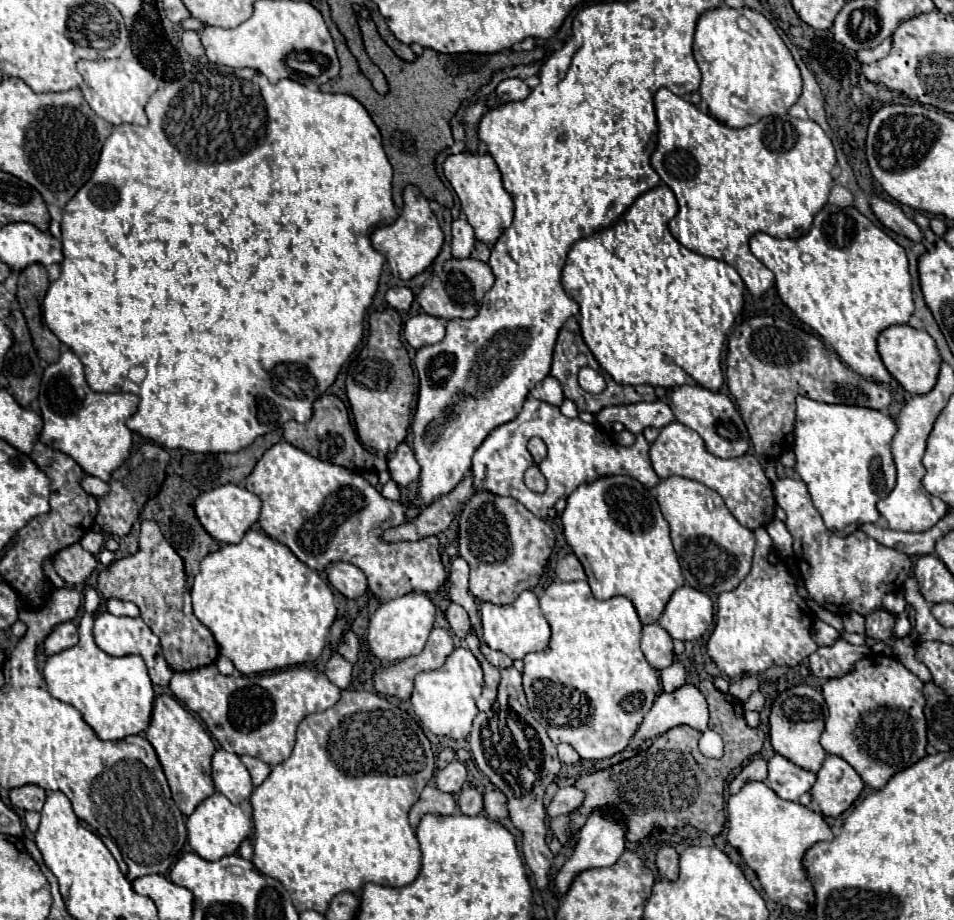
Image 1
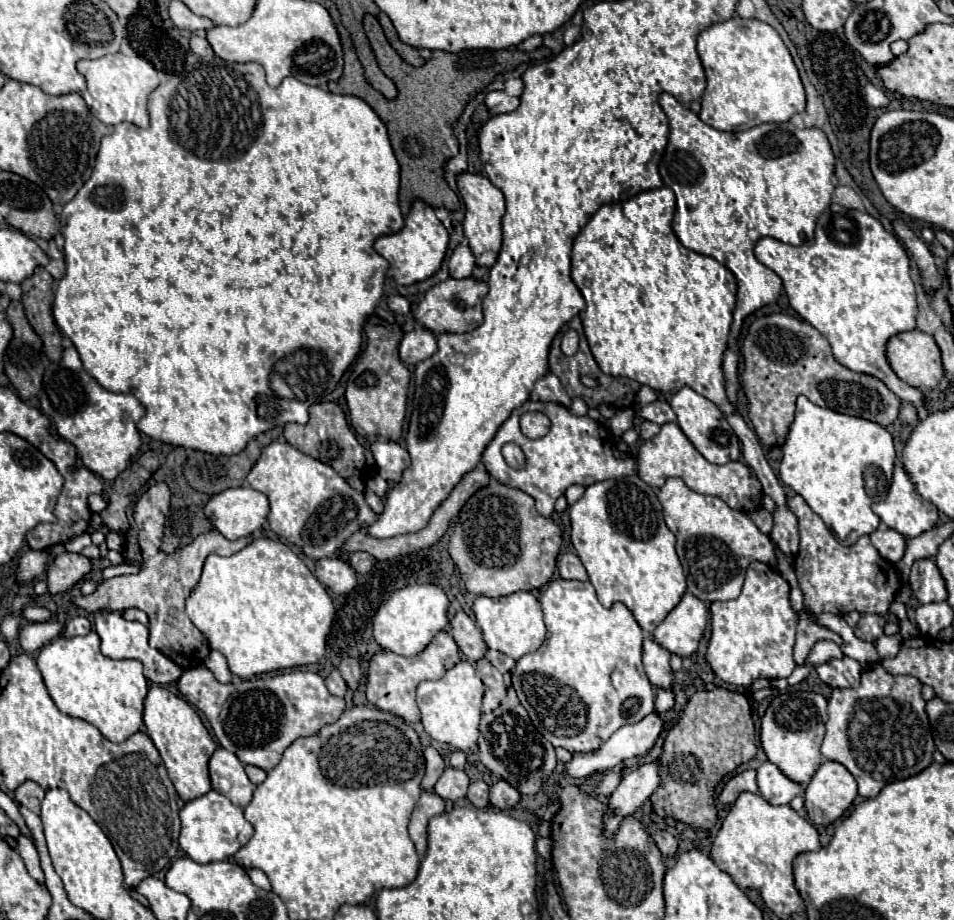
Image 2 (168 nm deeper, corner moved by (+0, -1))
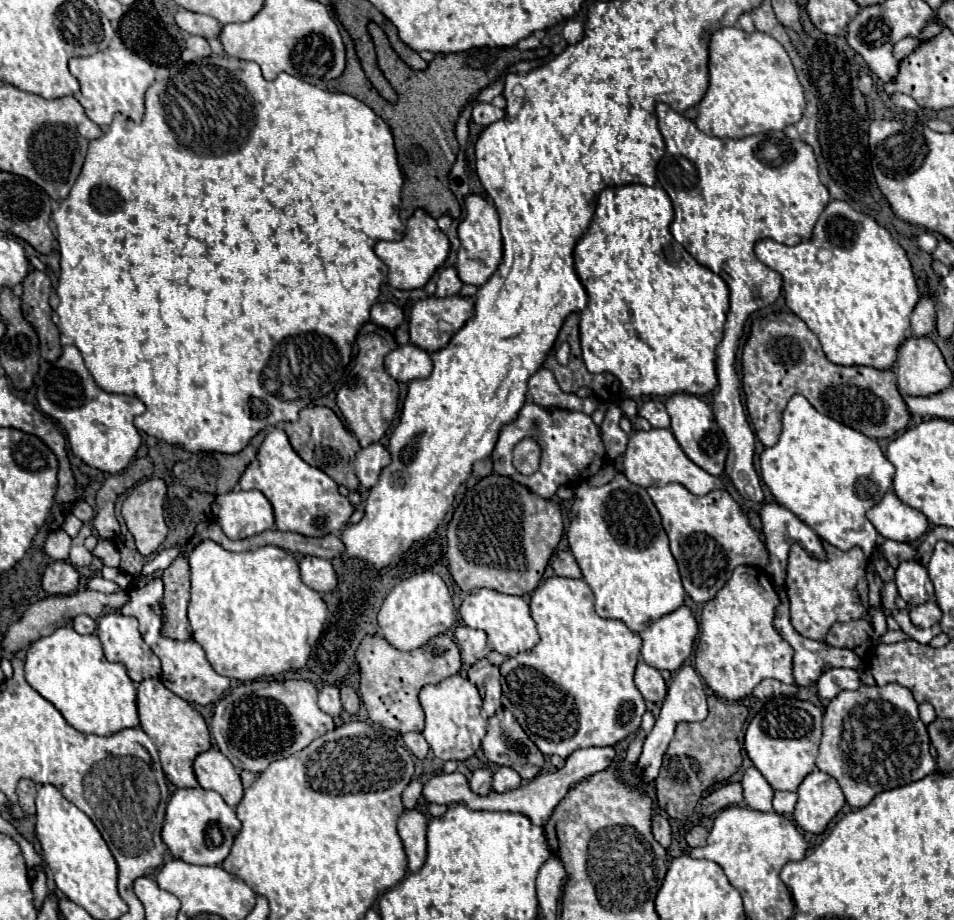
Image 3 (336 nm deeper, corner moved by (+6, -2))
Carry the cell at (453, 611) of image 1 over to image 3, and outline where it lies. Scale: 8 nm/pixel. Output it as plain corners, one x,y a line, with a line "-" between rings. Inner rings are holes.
458,626
454,630
454,638
460,646
460,652
462,652
462,662
472,666
476,664
478,660
486,658
488,656
488,646
486,646
486,636
484,632
480,630
472,630
468,626

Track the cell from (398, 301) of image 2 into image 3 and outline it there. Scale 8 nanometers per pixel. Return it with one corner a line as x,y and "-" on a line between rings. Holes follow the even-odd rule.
392,302
374,304
370,310
370,320
374,324
380,324
382,328
388,328
390,332
394,332
404,322
404,312
398,306
394,306

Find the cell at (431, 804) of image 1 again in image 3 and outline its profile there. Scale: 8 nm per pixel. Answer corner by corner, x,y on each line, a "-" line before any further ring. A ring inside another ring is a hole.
418,810
404,812
398,820
398,836
408,858
408,872
418,872
426,860
426,818

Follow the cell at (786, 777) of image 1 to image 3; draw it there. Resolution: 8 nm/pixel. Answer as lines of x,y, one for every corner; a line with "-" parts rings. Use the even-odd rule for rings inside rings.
754,766
744,772
740,784
742,784
746,806
760,810
760,812
772,812
774,790
770,788
770,784
764,780
764,776

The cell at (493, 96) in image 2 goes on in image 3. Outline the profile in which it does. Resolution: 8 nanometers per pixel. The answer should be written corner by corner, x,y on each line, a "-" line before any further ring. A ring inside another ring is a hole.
478,102
478,104
474,106
474,112
472,112
472,120
474,120
476,124
480,124
480,126
488,126
488,124
492,124
492,122
496,122
496,120
502,120
502,118
504,118
504,110
494,108
492,104
482,104
482,102

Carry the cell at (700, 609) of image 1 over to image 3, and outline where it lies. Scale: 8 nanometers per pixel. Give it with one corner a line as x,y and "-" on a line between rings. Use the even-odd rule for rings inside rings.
680,606
678,610
658,618
656,622
648,624
648,628
644,632
640,632
640,638
642,638
642,648
640,648
640,654
642,654
642,660
656,668
656,670
670,670
670,672
676,672
686,658
690,658
692,654
692,644
694,644
694,638
698,634
698,626
696,626
696,620
692,616
692,612
686,608
686,606

